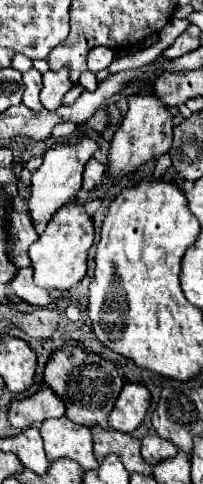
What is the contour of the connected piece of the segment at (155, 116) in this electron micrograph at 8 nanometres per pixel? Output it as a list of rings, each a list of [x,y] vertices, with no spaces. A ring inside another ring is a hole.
[[[153,93],[147,97],[131,95],[129,111],[123,117],[121,127],[115,131],[113,139],[109,141],[107,177],[115,183],[117,179],[135,173],[141,165],[159,159],[161,155],[169,153],[171,139],[173,139],[173,115],[169,113],[169,109]]]

